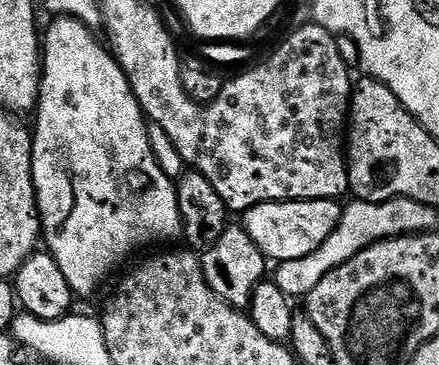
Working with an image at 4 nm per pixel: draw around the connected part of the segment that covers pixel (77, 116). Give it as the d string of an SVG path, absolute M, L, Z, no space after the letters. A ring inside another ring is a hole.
M57 16L53 25L42 33L42 72L40 75L40 100L34 110L36 127L32 133L33 141L33 183L36 188L37 211L40 214L42 241L46 252L58 263L58 271L65 277L101 277L104 282L111 278L111 273L143 245L156 245L159 241L180 241L183 238L183 223L179 217L178 199L174 181L162 173L156 162L151 141L148 138L149 124L146 122L142 107L111 52L96 43L93 33L81 21L68 16Z

